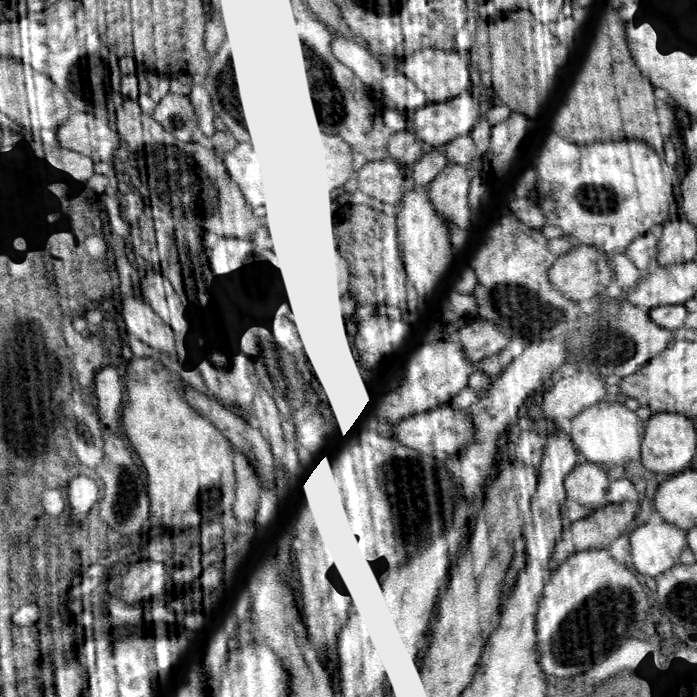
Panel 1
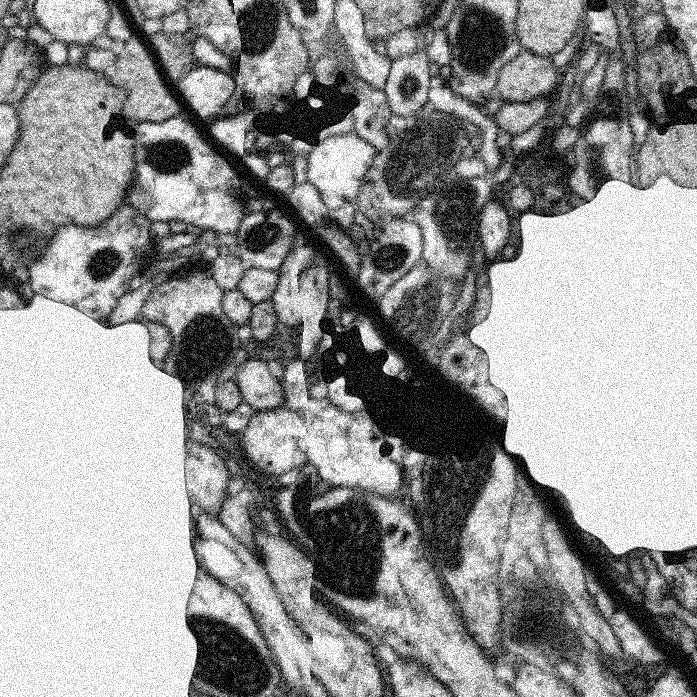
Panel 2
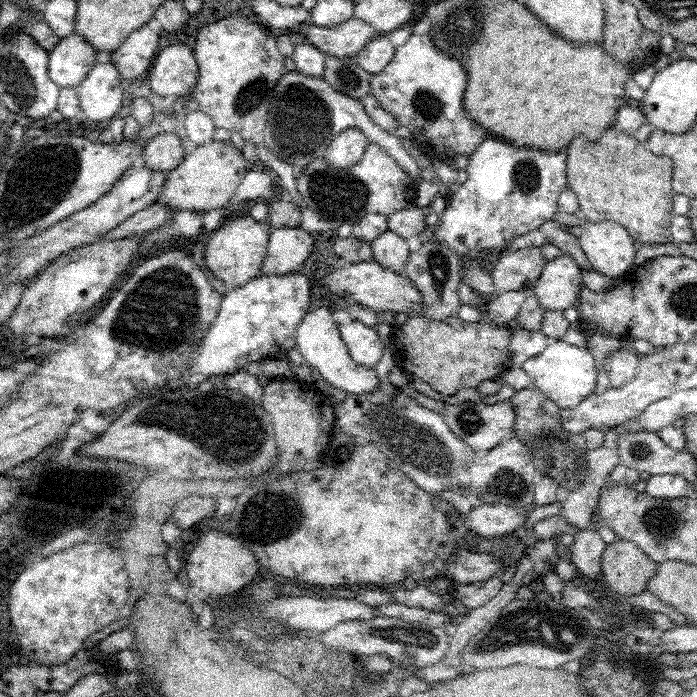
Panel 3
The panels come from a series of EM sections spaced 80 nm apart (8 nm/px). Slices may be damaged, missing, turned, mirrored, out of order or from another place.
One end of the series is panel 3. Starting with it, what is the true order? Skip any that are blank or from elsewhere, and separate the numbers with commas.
3, 2, 1

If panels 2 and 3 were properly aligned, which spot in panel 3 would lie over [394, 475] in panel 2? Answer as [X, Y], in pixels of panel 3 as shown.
[224, 364]

